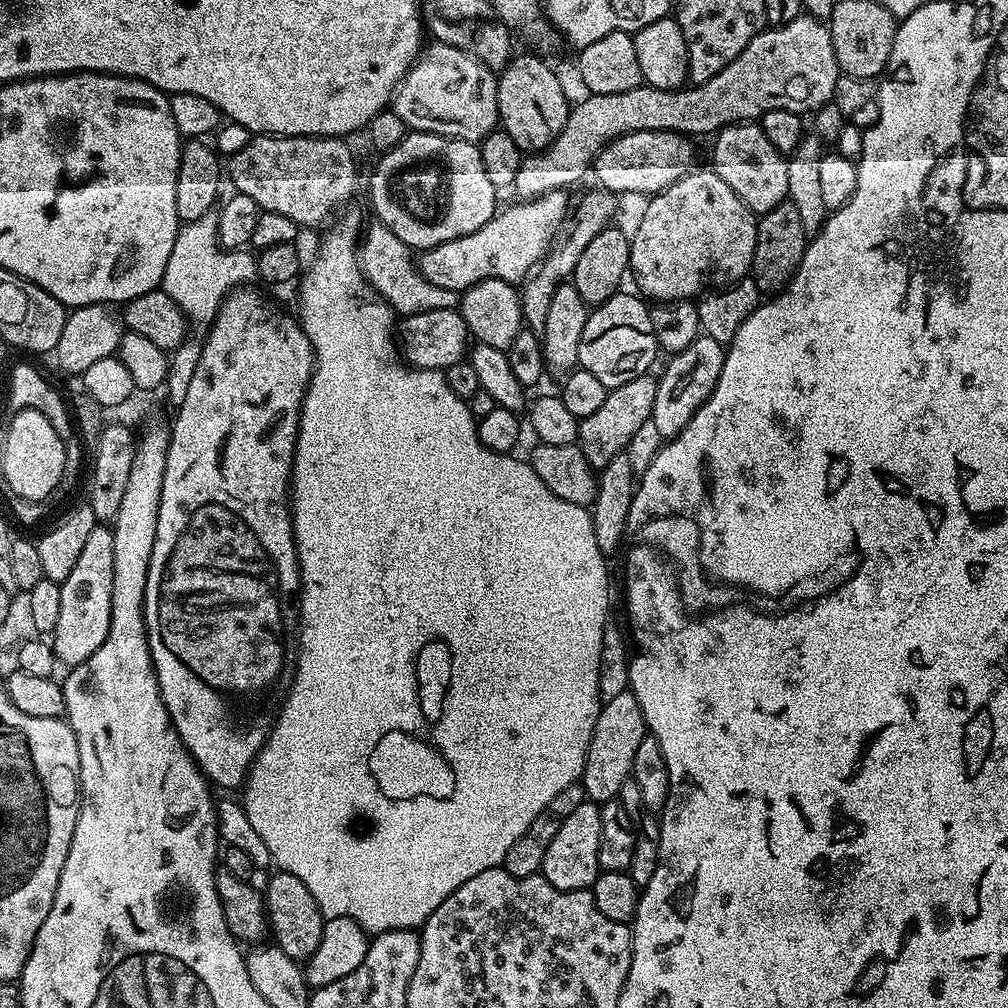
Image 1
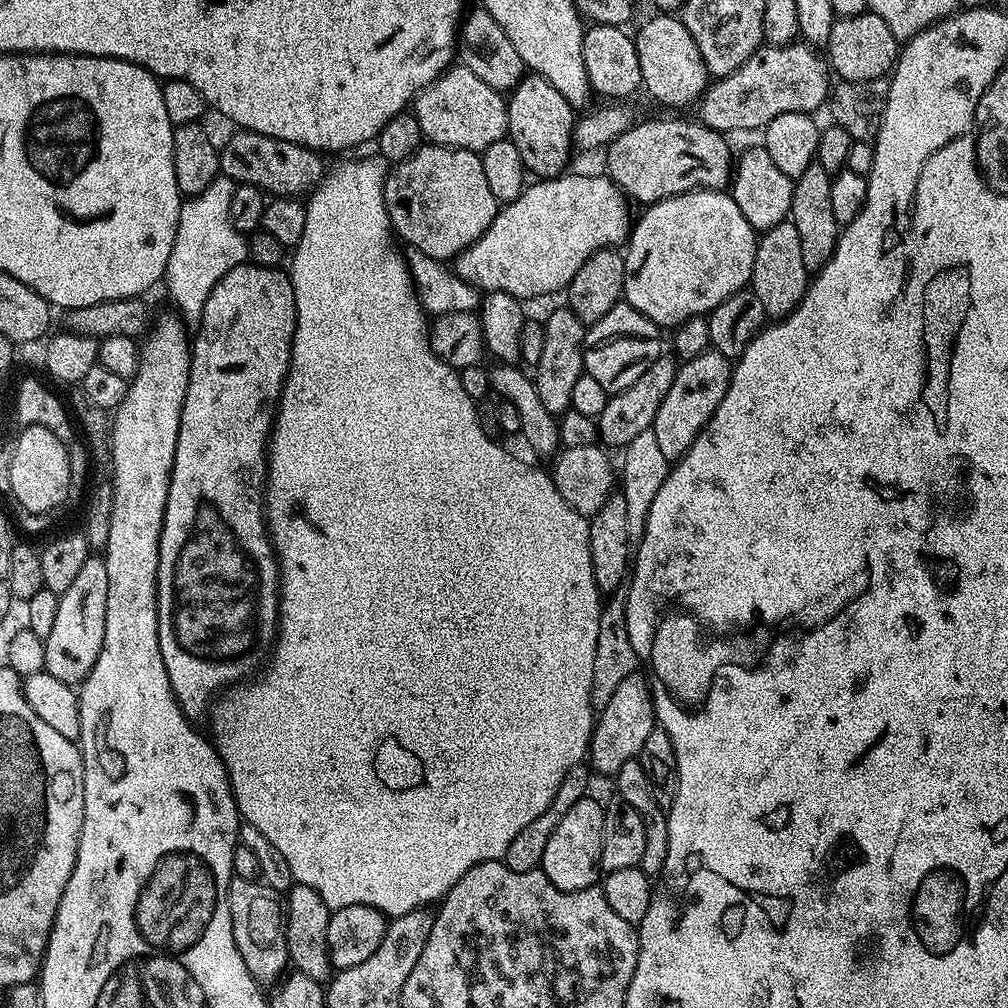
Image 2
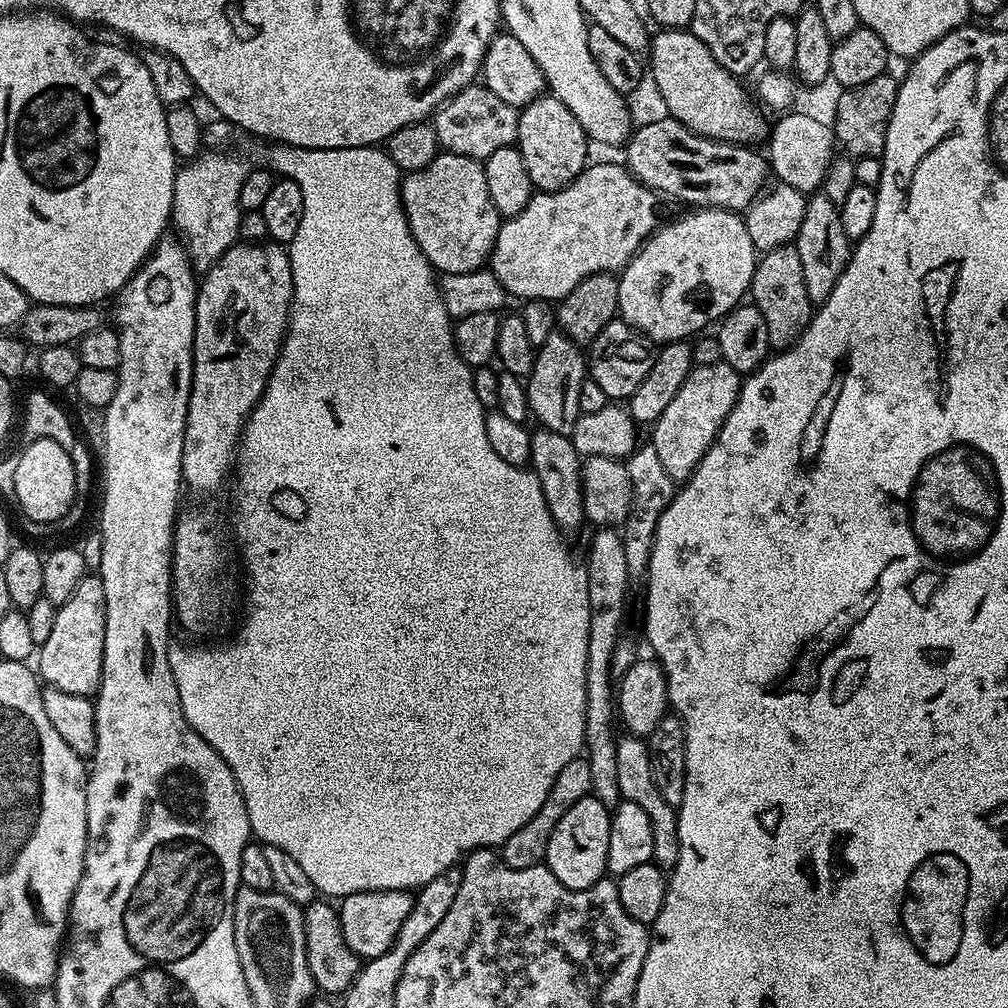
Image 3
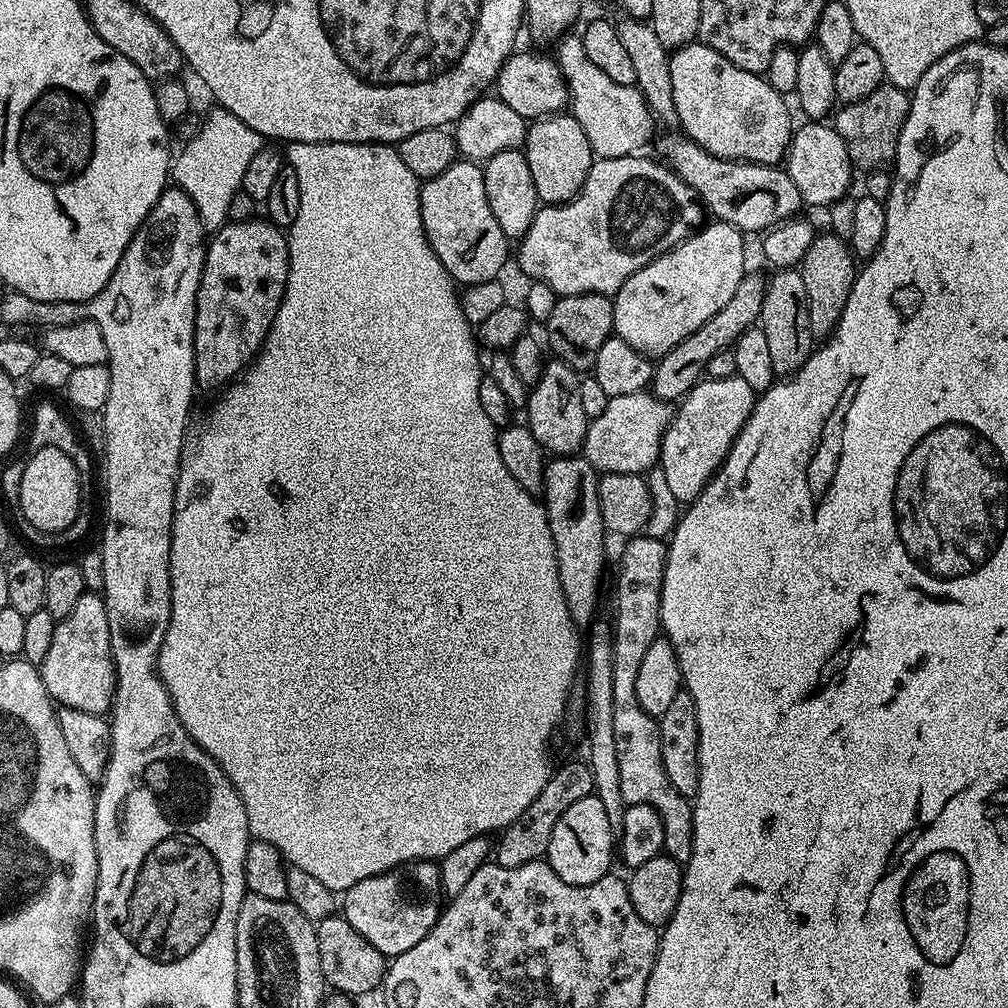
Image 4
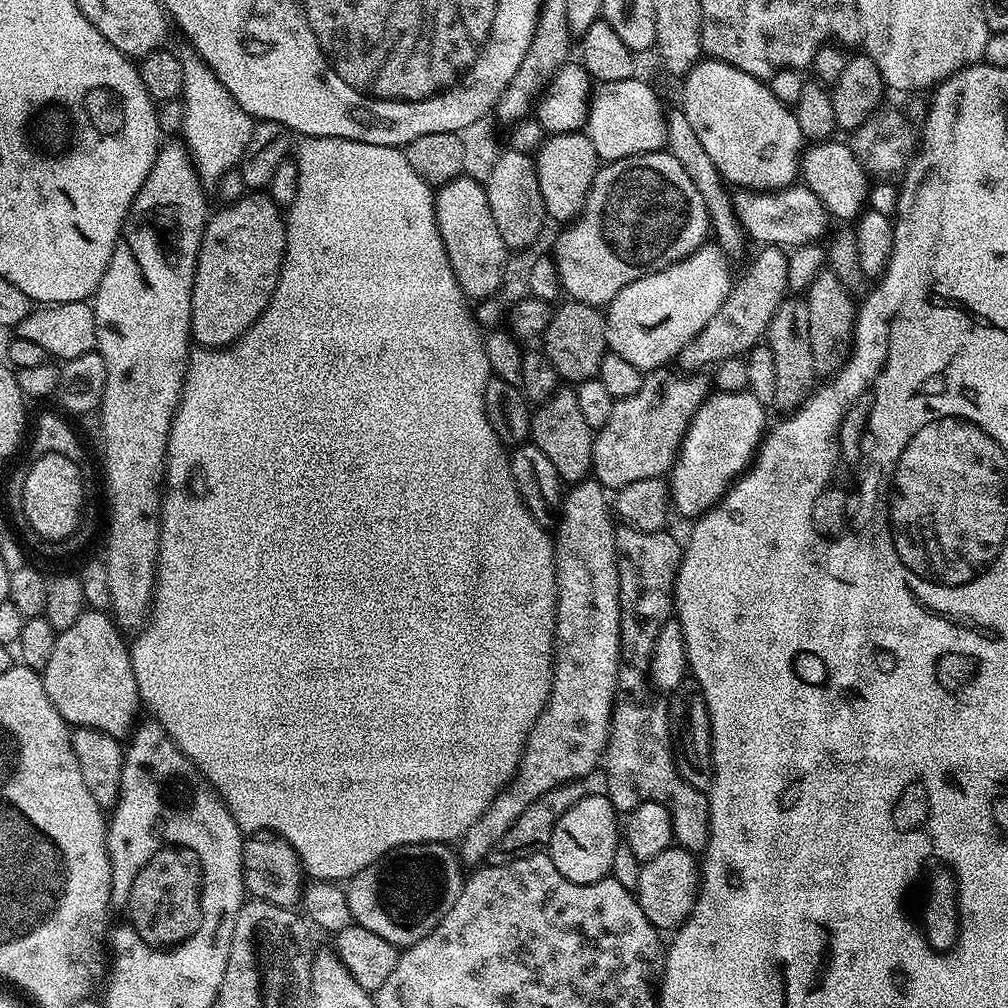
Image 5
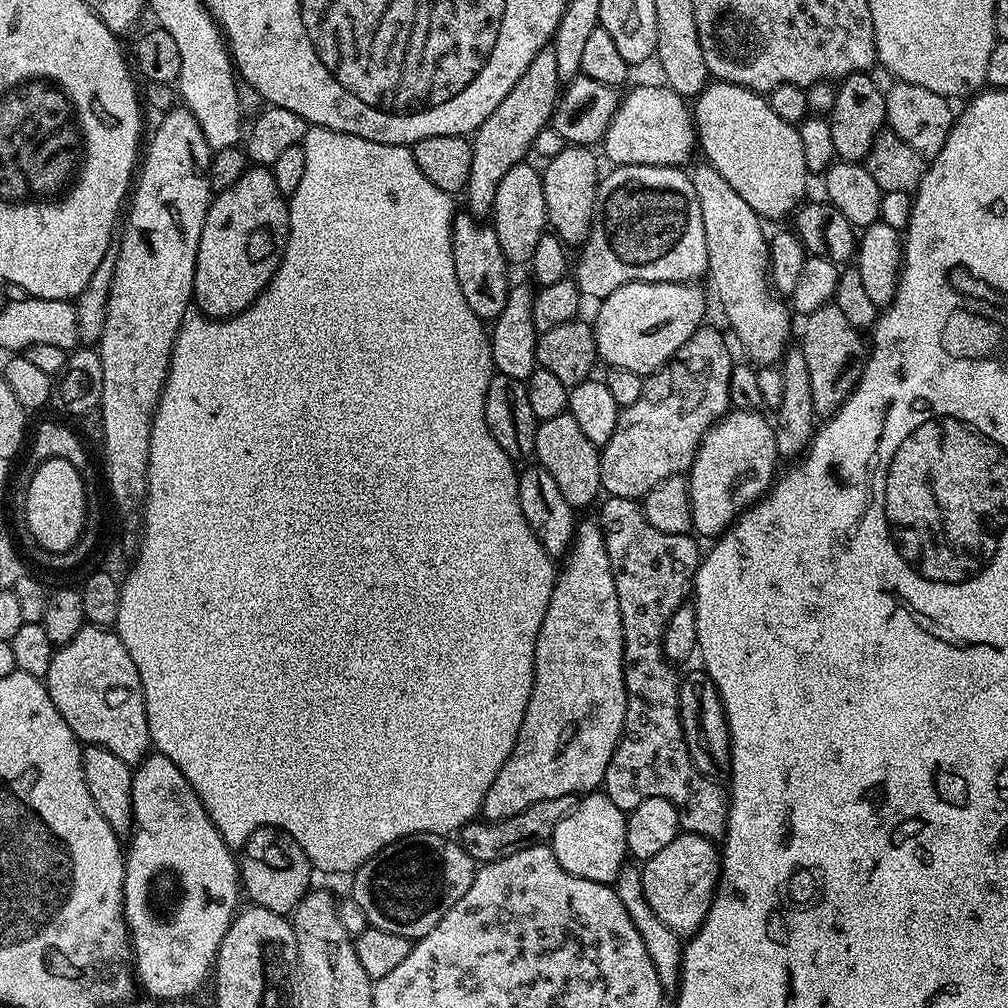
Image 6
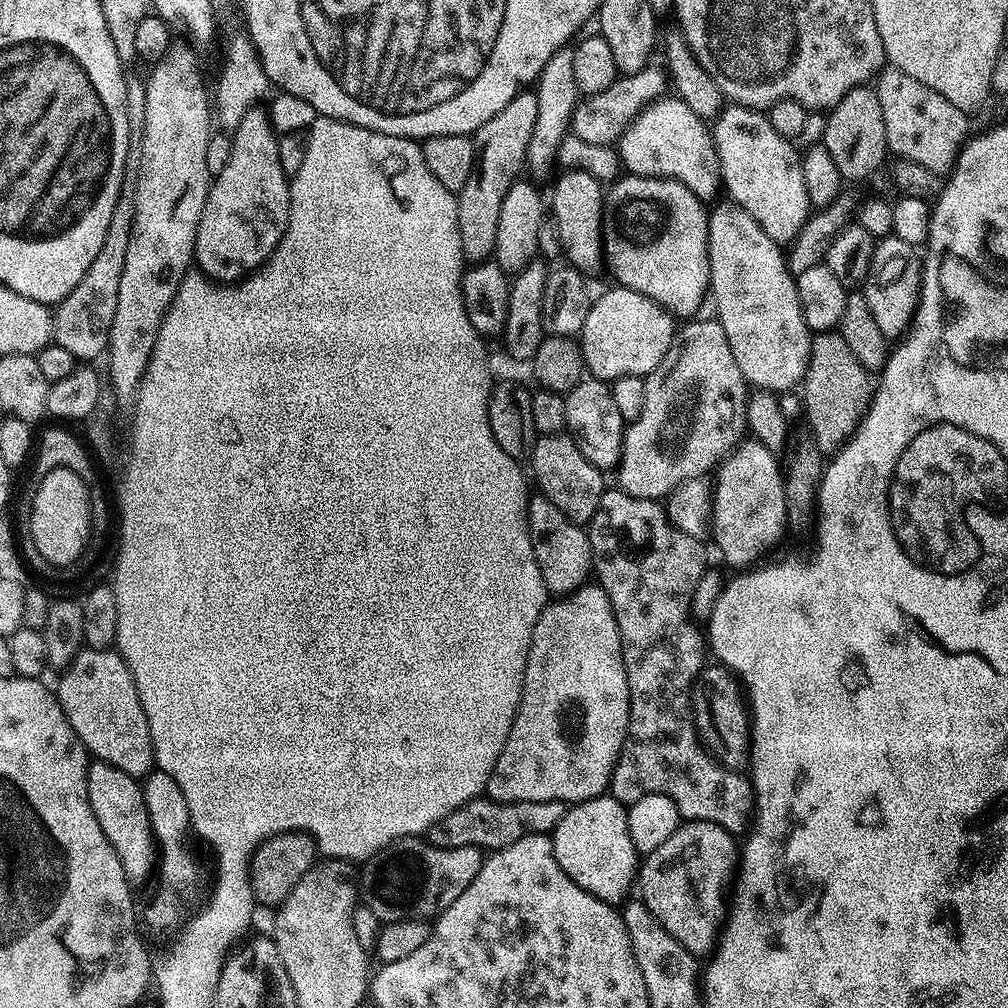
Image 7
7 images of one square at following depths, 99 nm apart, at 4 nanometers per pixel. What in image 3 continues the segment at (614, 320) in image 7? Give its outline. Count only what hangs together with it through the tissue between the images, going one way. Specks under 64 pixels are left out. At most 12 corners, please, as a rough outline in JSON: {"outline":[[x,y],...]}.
{"outline":[[688,210],[619,273],[619,319],[660,346],[749,295],[743,219]]}

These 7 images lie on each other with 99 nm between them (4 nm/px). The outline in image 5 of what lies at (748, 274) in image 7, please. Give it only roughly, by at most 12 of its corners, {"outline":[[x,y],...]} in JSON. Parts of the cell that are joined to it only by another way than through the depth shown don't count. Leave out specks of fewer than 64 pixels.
{"outline":[[683,108],[665,111],[666,151],[690,174],[726,254],[746,244],[724,177]]}

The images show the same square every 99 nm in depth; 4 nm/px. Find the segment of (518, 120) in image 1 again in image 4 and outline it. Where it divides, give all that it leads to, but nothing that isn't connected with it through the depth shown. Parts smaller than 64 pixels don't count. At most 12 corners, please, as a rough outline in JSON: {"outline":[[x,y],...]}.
{"outline":[[570,114],[527,125],[522,151],[544,206],[582,190],[594,159]]}

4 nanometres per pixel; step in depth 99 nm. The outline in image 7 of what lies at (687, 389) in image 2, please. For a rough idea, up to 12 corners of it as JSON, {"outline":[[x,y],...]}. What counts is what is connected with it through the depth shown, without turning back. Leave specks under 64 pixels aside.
{"outline":[[745,438],[714,472],[710,540],[732,570],[788,524],[777,453]]}

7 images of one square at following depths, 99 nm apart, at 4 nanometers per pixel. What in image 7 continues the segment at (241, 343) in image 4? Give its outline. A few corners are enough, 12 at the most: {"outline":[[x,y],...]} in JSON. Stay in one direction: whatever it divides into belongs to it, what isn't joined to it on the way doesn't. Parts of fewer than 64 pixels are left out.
{"outline":[[260,106],[209,183],[195,267],[221,286],[271,260],[290,214]]}

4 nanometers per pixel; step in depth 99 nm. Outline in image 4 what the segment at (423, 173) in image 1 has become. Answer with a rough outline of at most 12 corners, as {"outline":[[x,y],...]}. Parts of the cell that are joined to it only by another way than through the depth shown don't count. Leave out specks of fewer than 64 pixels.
{"outline":[[457,159],[420,186],[422,226],[457,285],[490,282],[510,237],[484,169]]}

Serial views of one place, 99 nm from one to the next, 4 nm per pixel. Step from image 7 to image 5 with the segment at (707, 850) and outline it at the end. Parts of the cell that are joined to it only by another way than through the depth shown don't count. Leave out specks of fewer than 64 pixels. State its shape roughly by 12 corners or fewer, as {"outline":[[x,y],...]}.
{"outline":[[685,848],[641,863],[634,895],[657,930],[694,910],[700,864]]}

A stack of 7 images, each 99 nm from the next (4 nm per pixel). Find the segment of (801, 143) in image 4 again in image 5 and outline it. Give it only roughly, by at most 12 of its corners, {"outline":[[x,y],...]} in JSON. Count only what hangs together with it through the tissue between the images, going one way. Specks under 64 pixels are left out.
{"outline":[[847,143],[805,147],[802,183],[829,217],[865,211],[870,177]]}

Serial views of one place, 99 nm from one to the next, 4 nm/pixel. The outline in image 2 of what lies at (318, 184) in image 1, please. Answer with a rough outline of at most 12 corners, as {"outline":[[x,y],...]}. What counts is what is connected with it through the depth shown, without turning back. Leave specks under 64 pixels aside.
{"outline":[[247,130],[218,151],[220,170],[276,198],[324,179],[315,148]]}

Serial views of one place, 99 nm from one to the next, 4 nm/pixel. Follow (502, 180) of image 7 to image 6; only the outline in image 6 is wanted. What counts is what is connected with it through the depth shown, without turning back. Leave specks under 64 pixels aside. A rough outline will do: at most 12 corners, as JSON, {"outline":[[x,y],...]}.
{"outline":[[534,54],[471,137],[467,211],[491,217],[498,182],[549,127],[562,82]]}

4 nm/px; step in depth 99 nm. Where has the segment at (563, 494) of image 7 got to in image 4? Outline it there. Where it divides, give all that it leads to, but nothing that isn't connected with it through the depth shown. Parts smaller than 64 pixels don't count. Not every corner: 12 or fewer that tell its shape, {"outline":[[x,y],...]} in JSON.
{"outline":[[545,363],[526,426],[545,453],[583,449],[590,417],[581,373]]}

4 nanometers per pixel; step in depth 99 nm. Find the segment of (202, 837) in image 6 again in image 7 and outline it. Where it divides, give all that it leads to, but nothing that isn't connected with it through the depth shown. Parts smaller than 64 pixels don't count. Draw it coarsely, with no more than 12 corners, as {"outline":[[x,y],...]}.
{"outline":[[170,774],[143,777],[158,849],[142,920],[172,928],[199,898],[204,872],[187,844],[192,816]]}

